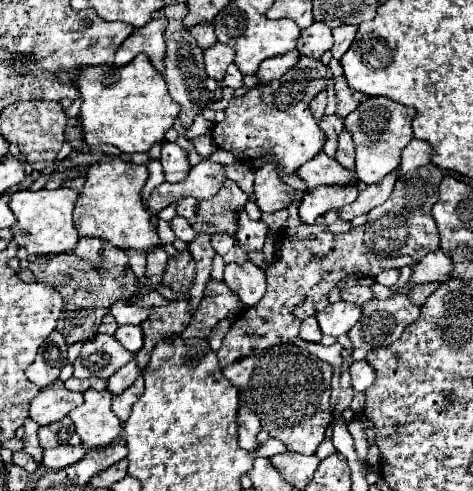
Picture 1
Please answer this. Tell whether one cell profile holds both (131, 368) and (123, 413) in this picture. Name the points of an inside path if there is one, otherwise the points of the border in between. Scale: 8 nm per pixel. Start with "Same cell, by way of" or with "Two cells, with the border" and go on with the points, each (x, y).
Two cells, with the border (113, 396), (120, 395), (120, 393), (129, 389), (130, 385), (141, 376)

